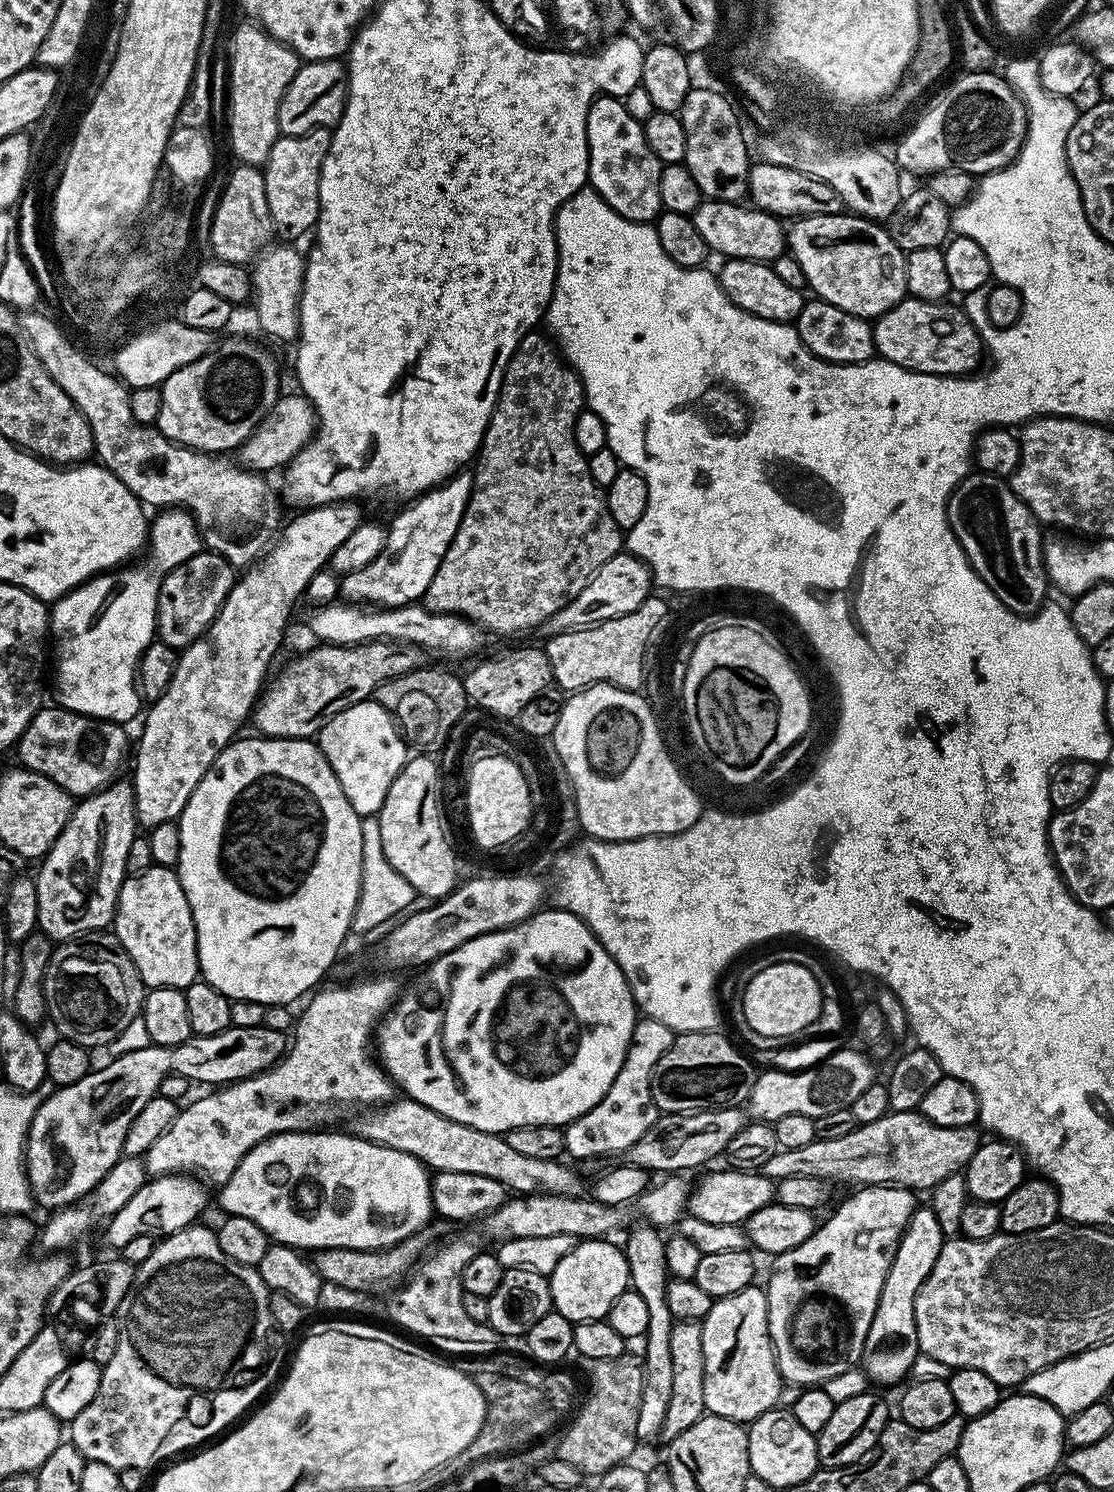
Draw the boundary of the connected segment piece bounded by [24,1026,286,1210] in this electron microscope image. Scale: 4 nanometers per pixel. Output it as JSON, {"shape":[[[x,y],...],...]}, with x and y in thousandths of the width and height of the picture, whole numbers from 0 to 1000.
{"shape":[[[236,688],[232,689],[210,689],[206,688],[199,693],[189,693],[188,694],[172,694],[167,698],[163,698],[160,701],[153,701],[152,702],[142,702],[134,701],[127,704],[120,704],[117,706],[110,706],[103,709],[98,710],[97,714],[94,716],[87,715],[85,717],[79,718],[77,723],[74,723],[74,725],[66,725],[58,729],[50,729],[44,731],[39,735],[38,741],[34,741],[34,744],[31,747],[31,749],[27,752],[27,757],[25,758],[25,765],[22,767],[22,781],[25,784],[25,794],[29,796],[29,804],[33,808],[36,807],[42,811],[49,811],[58,810],[61,807],[67,807],[69,804],[74,804],[82,802],[83,799],[88,795],[88,792],[92,792],[92,790],[95,790],[97,786],[111,774],[111,766],[113,765],[113,760],[117,757],[117,755],[120,752],[120,749],[124,749],[124,747],[127,744],[127,741],[131,741],[131,739],[135,739],[135,736],[142,734],[145,728],[145,723],[154,721],[154,720],[163,720],[171,725],[176,724],[180,727],[190,727],[187,728],[200,728],[203,727],[211,727],[213,724],[220,724],[225,721],[232,721],[232,718],[237,718],[240,716],[244,716],[251,710],[257,704],[257,694],[256,692],[250,690],[242,690]]]}

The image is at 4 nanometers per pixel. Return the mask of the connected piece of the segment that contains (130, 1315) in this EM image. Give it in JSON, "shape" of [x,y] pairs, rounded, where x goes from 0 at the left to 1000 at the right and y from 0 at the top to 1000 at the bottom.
{"shape":[[[170,822],[154,828],[146,829],[137,836],[135,843],[131,843],[122,850],[122,855],[118,857],[117,865],[113,867],[113,870],[110,870],[108,876],[102,880],[108,889],[106,905],[102,905],[102,910],[99,910],[99,913],[92,915],[88,934],[84,934],[84,940],[81,940],[81,942],[77,942],[77,945],[74,945],[74,948],[70,948],[70,950],[66,950],[63,953],[63,957],[65,957],[63,967],[75,975],[76,979],[92,980],[105,985],[109,984],[136,985],[135,983],[139,980],[140,975],[143,975],[144,970],[147,968],[147,964],[154,961],[154,956],[161,952],[162,956],[165,956],[166,966],[182,968],[184,966],[197,963],[206,956],[211,955],[249,927],[250,923],[252,922],[253,915],[256,914],[256,896],[249,891],[242,883],[242,870],[239,859],[235,859],[230,850],[217,849],[217,846],[210,846],[210,843],[203,843],[203,840],[199,840],[199,835],[196,835],[193,825],[189,822],[188,824],[180,822]]]}

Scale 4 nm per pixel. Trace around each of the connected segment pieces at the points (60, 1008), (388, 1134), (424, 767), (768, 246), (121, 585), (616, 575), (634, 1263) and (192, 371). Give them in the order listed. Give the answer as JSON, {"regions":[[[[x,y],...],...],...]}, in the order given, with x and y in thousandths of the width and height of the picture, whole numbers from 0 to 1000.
{"regions":[[[[97,623],[76,625],[75,627],[51,632],[39,653],[39,662],[42,678],[53,690],[51,692],[78,702],[94,702],[105,695],[127,679],[131,667],[119,643],[113,639],[108,629]]],[[[355,736],[351,739],[328,745],[318,756],[319,761],[350,771],[361,771],[381,779],[389,786],[411,784],[411,787],[433,787],[443,790],[460,800],[488,800],[497,802],[523,802],[526,794],[513,783],[503,777],[471,776],[464,773],[452,761],[444,759],[425,757],[415,752],[408,752],[386,741],[379,741],[365,736]]],[[[371,506],[364,509],[357,521],[350,524],[346,538],[339,545],[343,570],[350,580],[364,588],[374,601],[382,601],[384,605],[403,601],[411,592],[409,571],[395,550],[395,522],[397,518],[387,506]]],[[[629,133],[626,139],[620,143],[623,151],[627,151],[627,157],[634,160],[636,167],[646,173],[658,174],[697,174],[706,169],[706,153],[697,145],[689,142],[683,142],[678,139],[655,134]]],[[[149,340],[139,345],[131,363],[133,378],[91,383],[46,405],[48,437],[50,434],[49,471],[55,475],[110,486],[127,479],[124,448],[126,440],[140,426],[144,391],[151,384],[181,369],[180,355],[169,342]]],[[[557,369],[544,379],[540,379],[522,393],[522,397],[512,403],[501,412],[497,412],[491,417],[490,421],[493,424],[512,424],[514,421],[530,421],[532,418],[539,418],[548,414],[558,414],[558,412],[566,412],[580,403],[582,399],[586,399],[587,389],[582,378],[576,377],[566,370]]],[[[581,819],[569,822],[560,832],[561,842],[566,863],[580,874],[581,891],[579,893],[579,905],[576,908],[578,915],[578,928],[576,940],[574,940],[571,963],[575,966],[583,966],[592,962],[593,956],[597,953],[599,942],[602,936],[603,917],[601,907],[601,891],[607,887],[601,881],[598,873],[599,850],[597,849],[597,830],[592,824]]],[[[201,228],[193,231],[189,236],[186,236],[181,240],[178,240],[178,243],[171,243],[171,245],[163,245],[163,248],[156,248],[156,251],[153,251],[153,253],[149,253],[146,257],[143,258],[145,264],[145,275],[142,277],[139,286],[151,295],[156,296],[157,298],[162,298],[164,300],[175,300],[178,303],[186,303],[188,304],[205,304],[205,302],[215,301],[216,298],[221,296],[221,294],[224,294],[224,291],[228,291],[228,288],[239,281],[241,276],[253,265],[251,261],[251,247],[248,245],[248,241],[236,233],[233,231],[229,231],[226,228]]]]}

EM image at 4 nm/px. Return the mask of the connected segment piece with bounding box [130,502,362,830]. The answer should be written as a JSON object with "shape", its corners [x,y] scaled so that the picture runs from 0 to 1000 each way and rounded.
{"shape":[[[320,336],[285,338],[270,342],[273,344],[264,347],[259,351],[258,349],[247,364],[213,388],[199,409],[182,426],[161,438],[156,454],[145,468],[136,470],[134,475],[136,475],[133,481],[132,477],[128,481],[129,489],[126,491],[126,497],[120,499],[122,515],[117,519],[117,525],[122,533],[122,552],[127,556],[135,556],[145,551],[161,550],[167,538],[171,538],[171,532],[174,532],[185,516],[189,516],[197,503],[208,498],[215,491],[212,490],[225,481],[241,452],[241,444],[247,441],[255,429],[259,412],[266,401],[276,397],[278,387],[282,387],[282,385],[297,376],[303,366],[307,366],[307,363],[311,363],[311,361],[314,361],[314,358],[318,358],[320,353],[325,351],[323,339]]]}

